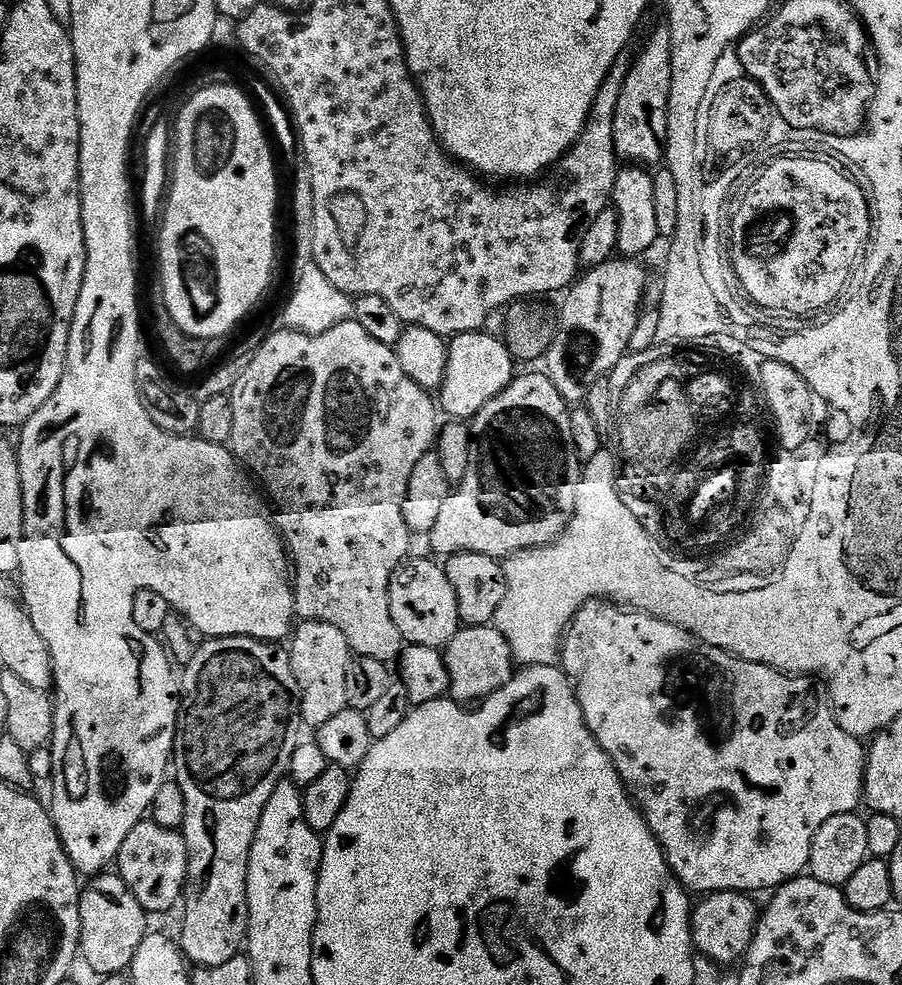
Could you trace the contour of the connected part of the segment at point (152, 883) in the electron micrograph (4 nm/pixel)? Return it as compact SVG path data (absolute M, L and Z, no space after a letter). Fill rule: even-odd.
M142 822L126 834L122 850L115 858L120 864L118 875L134 894L145 912L168 912L179 905L188 878L188 847L181 833L174 828L164 828L155 822Z

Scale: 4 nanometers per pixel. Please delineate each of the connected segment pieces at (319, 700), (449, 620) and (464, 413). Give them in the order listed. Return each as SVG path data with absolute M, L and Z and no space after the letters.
M306 620L295 625L291 633L290 655L294 678L300 687L300 718L312 730L318 730L330 718L348 708L347 670L350 663L348 639L326 622Z
M409 559L396 573L390 586L390 614L394 618L394 626L398 626L408 644L442 650L462 625L454 586L450 586L447 571L441 565L439 568L435 559L432 560Z
M488 330L463 332L451 337L448 346L448 361L444 386L438 392L438 404L456 422L468 422L475 418L485 406L502 390L512 385L518 369L505 341L498 335L491 336Z

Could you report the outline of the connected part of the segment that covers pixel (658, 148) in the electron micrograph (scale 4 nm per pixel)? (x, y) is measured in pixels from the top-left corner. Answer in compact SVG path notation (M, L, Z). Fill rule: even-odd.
M669 29L656 31L629 67L618 108L614 114L616 155L632 166L649 166L665 159L670 121L669 96L673 80L672 35Z

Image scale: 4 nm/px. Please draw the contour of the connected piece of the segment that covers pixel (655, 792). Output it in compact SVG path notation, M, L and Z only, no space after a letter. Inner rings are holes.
M598 599L598 600L591 600L591 601L590 601L590 602L586 602L586 603L585 603L585 604L584 604L584 605L582 605L582 606L581 606L581 607L580 607L580 609L579 609L579 610L578 610L578 614L577 614L577 615L576 615L576 616L575 616L575 618L574 618L574 619L573 619L573 620L572 620L572 622L571 622L571 624L569 624L569 625L568 625L568 631L567 631L567 632L565 632L565 634L564 634L564 638L563 638L563 641L562 641L562 643L561 643L561 646L560 646L560 655L559 655L559 657L558 657L558 660L559 660L559 663L560 663L560 664L561 664L561 665L562 665L562 667L563 667L563 669L564 669L564 673L565 673L565 674L567 674L567 675L568 675L568 679L569 679L569 680L571 680L571 681L572 681L572 687L573 687L573 688L575 688L575 689L576 689L576 697L577 697L577 698L578 698L578 702L579 702L579 703L580 703L580 705L581 705L581 706L582 706L582 714L583 714L583 715L584 715L584 717L585 717L585 718L586 718L586 722L587 722L587 723L588 723L588 728L589 728L589 729L590 729L590 731L592 731L592 734L593 734L593 736L595 736L595 737L596 737L596 741L598 741L598 742L599 742L599 744L600 744L600 749L602 749L602 751L604 751L604 753L606 753L606 755L607 755L607 756L609 756L609 757L610 757L610 758L611 758L611 760L612 760L612 765L613 765L613 766L614 766L614 767L616 767L616 772L617 772L617 773L618 773L618 775L619 775L619 776L620 776L620 780L621 780L621 782L623 782L623 783L624 783L624 786L625 786L625 789L626 789L626 791L627 791L627 793L628 793L628 795L629 795L629 796L631 796L631 797L632 797L632 799L633 799L633 801L635 801L635 803L636 803L636 804L637 804L637 805L638 805L638 808L639 808L639 811L640 811L640 812L641 812L641 813L642 813L642 820L643 820L643 823L644 823L644 824L645 824L645 825L646 825L646 828L647 828L647 831L648 831L648 832L649 832L649 833L651 833L651 835L652 835L652 836L653 836L653 837L654 837L654 840L655 840L655 843L656 843L656 844L657 844L657 845L658 845L658 848L659 848L659 844L658 844L658 843L660 843L660 848L661 848L661 850L662 850L662 851L664 851L664 856L665 856L665 858L664 858L664 857L663 857L663 859L664 859L664 860L665 860L665 861L666 861L666 864L667 864L667 867L668 867L668 868L669 868L669 869L670 869L670 872L671 872L671 875L672 875L672 872L673 872L673 874L674 874L674 875L676 875L676 876L677 876L677 878L678 878L678 879L680 879L680 880L681 880L681 882L682 882L682 883L684 883L684 884L685 884L685 886L686 886L686 887L688 887L688 888L689 888L689 890L690 890L690 891L692 891L692 892L700 892L700 893L699 893L699 894L711 894L711 893L714 893L714 892L743 892L743 893L745 893L745 894L757 894L757 893L756 893L756 892L760 892L760 891L762 891L762 890L763 890L763 888L768 888L768 889L767 889L767 890L775 890L775 889L777 889L777 888L781 888L781 887L782 887L782 886L783 886L783 885L784 885L784 884L785 884L785 882L786 882L786 881L788 881L788 880L793 880L793 878L794 878L794 877L796 877L796 876L802 876L802 875L805 875L805 872L806 872L806 869L807 869L807 866L808 866L808 863L809 863L809 862L810 862L810 850L811 850L811 849L812 849L812 843L813 843L813 842L814 842L814 838L815 838L815 837L816 837L816 832L817 832L817 830L818 830L818 829L819 829L819 828L820 828L820 827L821 827L821 826L823 826L823 824L825 824L825 823L826 823L826 822L830 822L830 818L834 818L834 817L835 817L835 816L837 816L837 815L838 815L838 814L846 814L846 813L847 813L847 812L856 812L856 811L857 811L857 809L859 809L859 807L861 807L861 804L862 804L862 795L863 795L863 785L864 785L864 765L865 765L865 763L866 763L866 748L865 748L865 745L864 745L864 744L863 744L863 743L861 743L861 741L860 741L860 740L859 740L859 739L857 739L857 737L855 737L855 736L848 736L848 735L847 735L847 734L846 734L846 730L842 730L842 729L841 729L841 728L840 728L840 727L839 727L839 726L838 726L838 724L837 724L837 722L836 722L836 717L835 717L835 716L833 716L833 714L832 714L832 710L831 710L831 707L830 707L830 705L829 705L829 703L828 703L828 701L827 701L827 699L825 699L825 697L824 697L824 696L823 696L823 695L821 695L821 693L820 693L820 696L819 696L819 694L818 694L818 693L816 693L816 692L815 692L815 690L814 690L814 689L812 689L812 683L813 683L813 681L812 681L812 680L811 680L811 679L809 679L809 677L807 677L807 676L801 676L801 675L799 675L799 674L785 674L785 673L783 673L783 672L778 672L778 671L776 671L776 669L774 669L774 668L768 668L768 667L767 667L767 666L765 666L765 664L749 664L749 663L747 663L747 662L728 662L728 663L732 663L732 664L719 664L719 662L718 662L718 661L716 661L716 660L712 660L712 656L711 656L711 655L712 655L712 656L713 656L713 653L712 653L712 652L711 652L711 651L710 651L710 649L709 649L709 647L708 647L708 645L706 645L706 644L701 644L701 643L700 643L700 641L699 641L699 640L697 640L697 639L696 639L696 637L695 637L695 636L691 636L691 634L690 634L690 633L688 633L688 632L687 632L687 631L686 631L686 630L682 630L682 629L681 629L681 628L679 628L679 626L678 626L678 625L676 625L676 624L671 624L671 623L670 623L670 622L666 622L666 621L665 621L665 620L660 620L660 619L658 619L658 617L657 617L657 616L654 616L654 615L651 615L651 614L649 614L649 613L647 613L647 612L642 612L642 611L639 611L639 610L625 610L625 609L624 609L624 608L623 608L623 607L620 607L620 606L617 606L617 605L616 605L616 604L615 604L615 603L612 603L612 602L609 602L609 601L607 601L607 600L601 600L601 599Z

